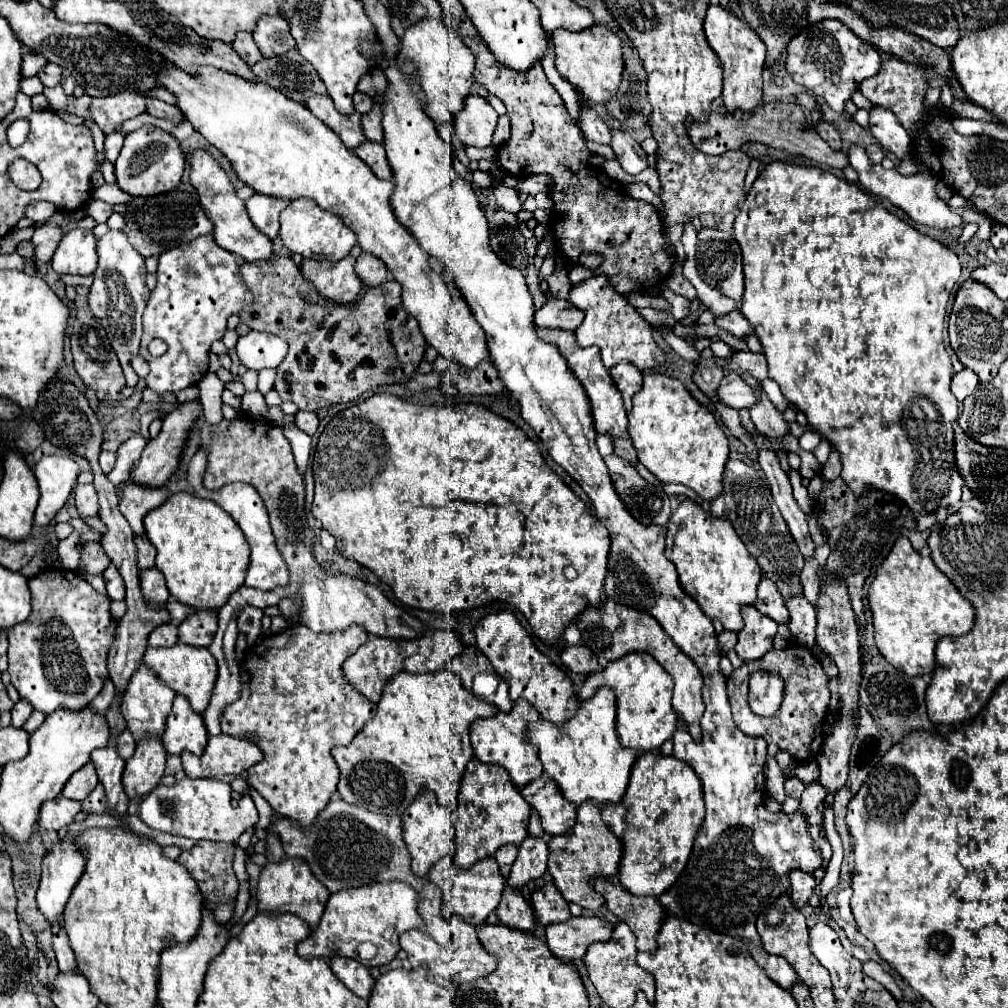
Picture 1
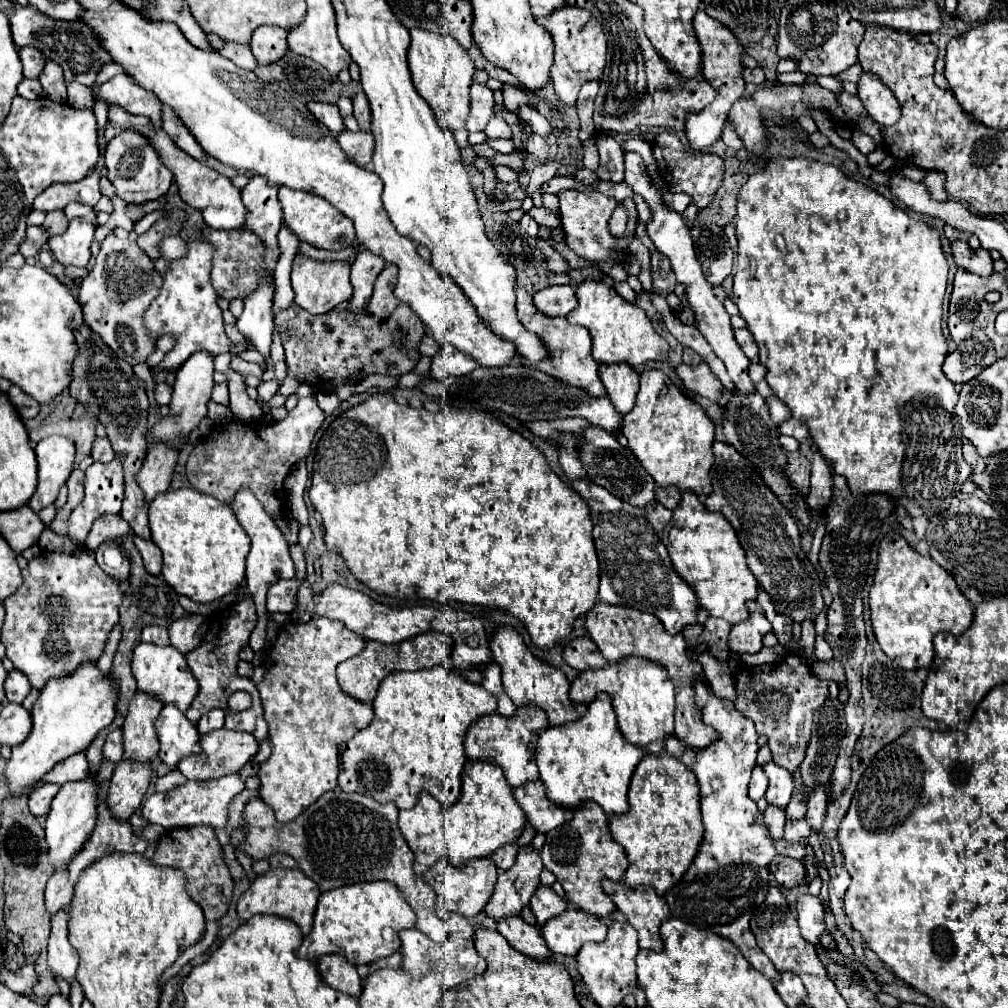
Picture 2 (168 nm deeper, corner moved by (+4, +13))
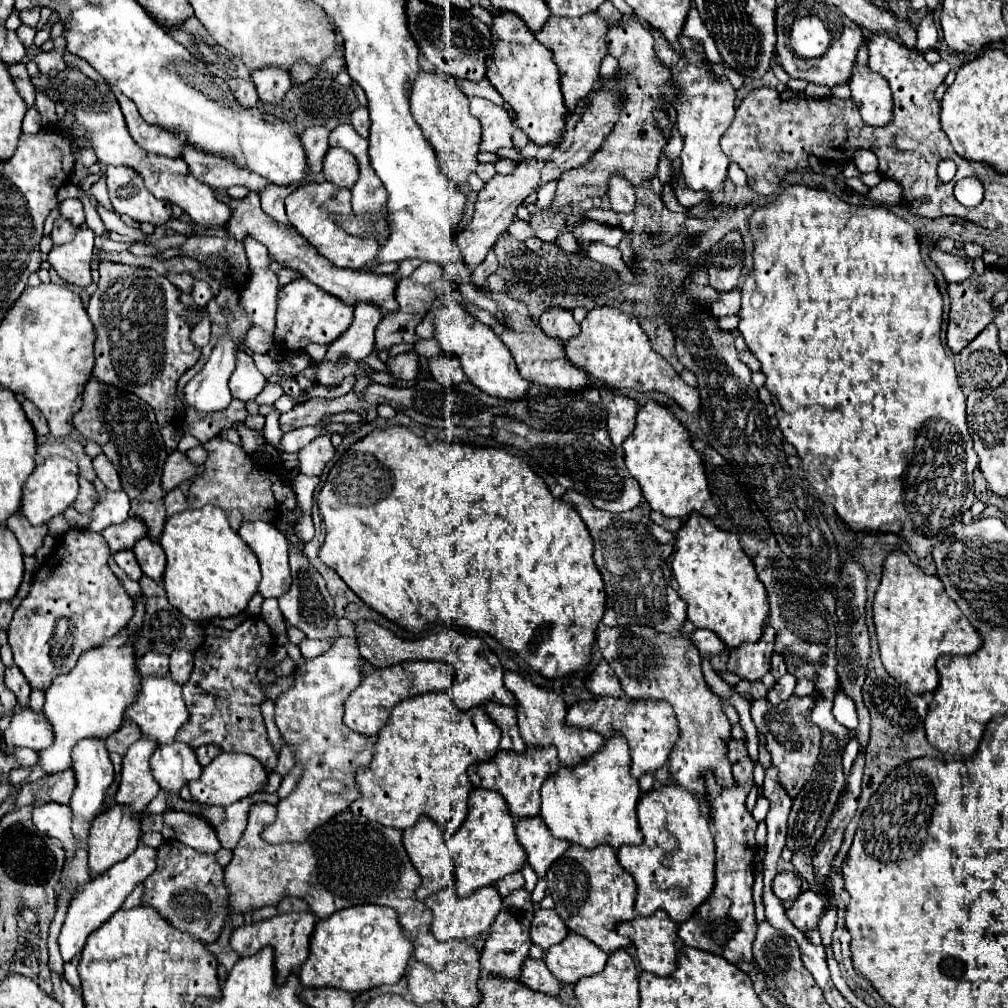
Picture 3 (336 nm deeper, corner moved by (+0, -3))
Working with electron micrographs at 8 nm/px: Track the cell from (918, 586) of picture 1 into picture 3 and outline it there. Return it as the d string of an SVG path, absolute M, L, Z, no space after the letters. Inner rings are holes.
M892 552L882 570L882 580L874 596L874 626L886 672L904 682L914 694L938 688L936 660L942 654L968 656L982 646L980 634L960 616L960 608L946 596L936 576L924 574L904 552Z

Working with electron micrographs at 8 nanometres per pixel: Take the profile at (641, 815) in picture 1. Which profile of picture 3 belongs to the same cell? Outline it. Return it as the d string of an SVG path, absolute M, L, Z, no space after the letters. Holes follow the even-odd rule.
M670 784L640 796L638 824L644 842L640 846L622 846L618 852L620 866L632 874L638 886L634 908L640 916L650 916L650 912L662 908L674 922L682 924L714 888L714 838L710 822L702 814L698 798Z

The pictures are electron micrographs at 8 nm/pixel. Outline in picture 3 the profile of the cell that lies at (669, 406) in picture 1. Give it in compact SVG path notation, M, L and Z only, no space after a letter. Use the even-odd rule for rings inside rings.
M648 402L638 412L636 428L626 438L626 442L622 444L622 450L624 450L626 468L628 468L630 476L640 484L642 496L644 496L644 500L648 502L648 506L652 510L662 512L668 518L682 518L682 520L686 520L692 512L698 512L700 516L706 516L710 520L712 520L712 516L718 514L718 508L712 502L712 496L710 496L710 490L708 490L708 482L706 482L702 460L700 460L698 452L690 444L690 432L674 418L674 414L668 408L664 408L658 402Z

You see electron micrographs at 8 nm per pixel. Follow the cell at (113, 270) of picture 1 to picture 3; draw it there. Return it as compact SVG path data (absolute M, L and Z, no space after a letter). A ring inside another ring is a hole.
M100 262L98 270L98 290L86 308L98 336L94 344L96 380L114 384L124 392L134 392L152 406L160 428L178 422L180 414L174 402L176 384L202 354L200 346L190 340L192 324L186 320L180 290L166 276L154 276L152 270L130 264Z

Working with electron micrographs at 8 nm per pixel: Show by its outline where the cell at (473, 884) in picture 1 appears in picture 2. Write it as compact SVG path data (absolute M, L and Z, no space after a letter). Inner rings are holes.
M442 858L434 862L434 866L424 874L424 880L436 890L438 902L436 902L436 912L442 920L446 920L446 910L450 912L460 912L466 918L476 916L492 896L494 882L498 878L498 868L494 868L494 860L490 858L478 858L470 860L464 864L464 868L454 868L454 864L448 862L448 858Z

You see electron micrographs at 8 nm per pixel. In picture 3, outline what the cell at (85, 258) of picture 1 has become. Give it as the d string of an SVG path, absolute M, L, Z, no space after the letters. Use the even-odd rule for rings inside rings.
M78 230L72 242L54 246L50 250L48 262L64 282L76 286L88 286L92 282L90 276L92 248L94 248L94 232Z

